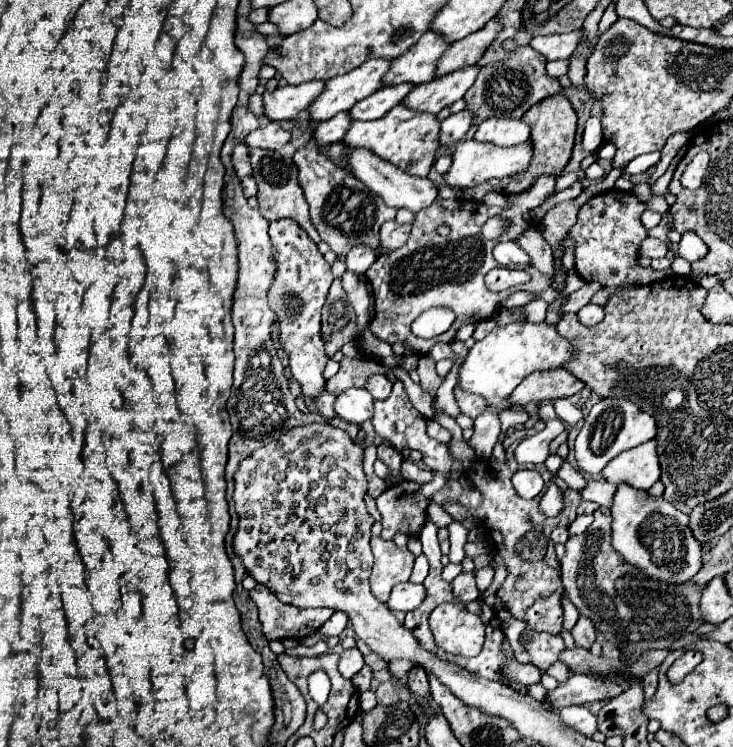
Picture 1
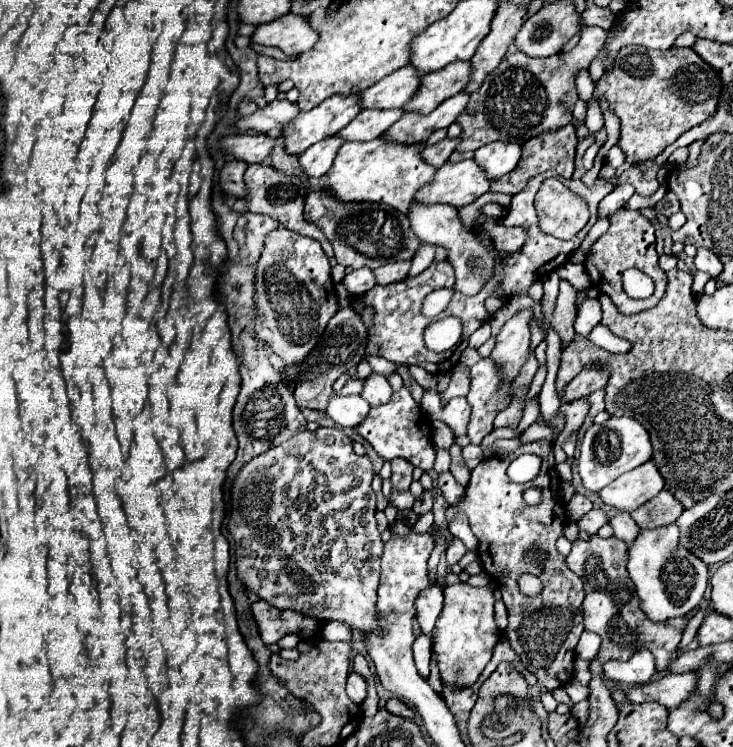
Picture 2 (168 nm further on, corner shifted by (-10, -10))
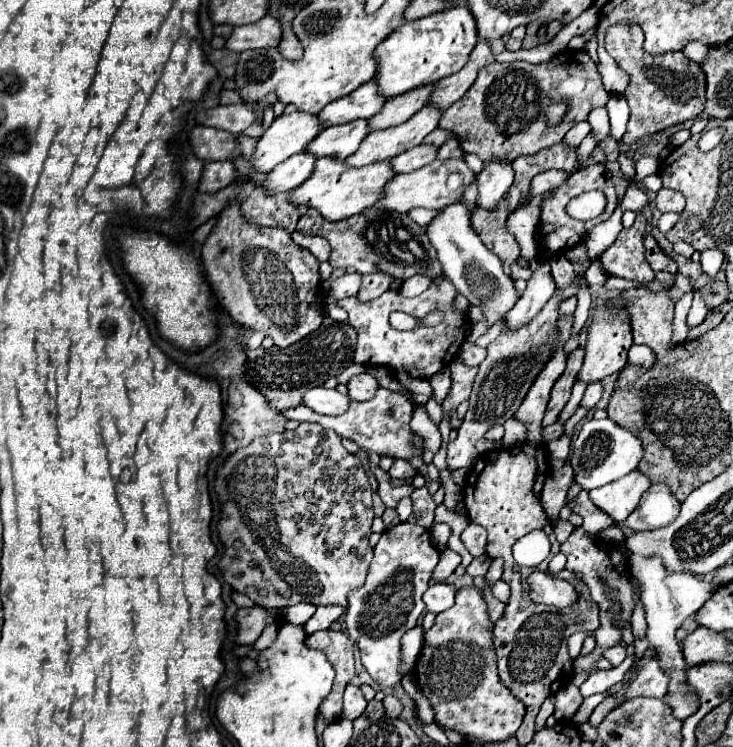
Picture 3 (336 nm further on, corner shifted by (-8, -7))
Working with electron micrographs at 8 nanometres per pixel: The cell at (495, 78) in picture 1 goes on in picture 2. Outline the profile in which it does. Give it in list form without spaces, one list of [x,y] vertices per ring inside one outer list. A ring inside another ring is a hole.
[[[582,26],[582,38],[570,52],[554,54],[548,58],[530,58],[516,52],[504,58],[480,90],[470,94],[470,102],[456,118],[462,126],[462,138],[456,146],[458,152],[478,150],[490,142],[518,142],[524,144],[548,130],[560,130],[572,122],[572,110],[578,100],[576,74],[588,70],[606,42],[606,32],[598,26]]]

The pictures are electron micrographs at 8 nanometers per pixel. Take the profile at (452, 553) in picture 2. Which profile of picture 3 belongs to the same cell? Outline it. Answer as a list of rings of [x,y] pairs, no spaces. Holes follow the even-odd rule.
[[[444,549],[440,553],[440,563],[434,569],[434,581],[444,581],[450,573],[454,573],[454,569],[460,565],[460,555],[454,553],[452,549]]]

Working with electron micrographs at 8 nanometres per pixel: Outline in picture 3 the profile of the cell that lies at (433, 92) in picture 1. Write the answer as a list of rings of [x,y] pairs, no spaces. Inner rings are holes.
[[[428,105],[416,115],[412,115],[408,121],[404,121],[402,125],[384,131],[372,131],[362,141],[360,149],[346,159],[346,163],[354,167],[362,167],[374,161],[396,157],[398,153],[404,153],[420,145],[424,137],[438,127],[440,117],[442,117],[442,109]]]

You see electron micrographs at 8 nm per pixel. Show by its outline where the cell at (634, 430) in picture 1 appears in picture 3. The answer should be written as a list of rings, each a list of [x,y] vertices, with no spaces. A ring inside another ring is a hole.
[[[602,419],[602,421],[586,421],[584,427],[580,429],[576,441],[574,441],[574,449],[572,449],[572,467],[574,467],[574,479],[582,485],[582,489],[592,491],[596,487],[602,487],[606,483],[612,483],[624,475],[628,475],[630,471],[634,471],[638,467],[638,463],[644,457],[644,449],[642,449],[642,441],[640,437],[636,437],[632,431],[628,431],[626,427],[614,423],[612,419]]]

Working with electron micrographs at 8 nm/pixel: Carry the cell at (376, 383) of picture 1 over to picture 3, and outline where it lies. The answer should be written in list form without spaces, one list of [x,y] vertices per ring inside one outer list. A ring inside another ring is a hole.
[[[362,373],[356,375],[348,381],[348,395],[354,401],[370,401],[370,397],[374,397],[374,393],[378,391],[378,379],[370,373]]]

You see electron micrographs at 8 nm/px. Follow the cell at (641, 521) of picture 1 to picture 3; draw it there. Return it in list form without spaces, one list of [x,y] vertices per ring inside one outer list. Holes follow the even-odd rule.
[[[631,554],[628,557],[628,569],[630,569],[632,577],[636,579],[636,583],[640,585],[640,601],[642,601],[644,611],[646,611],[648,635],[644,639],[636,639],[636,645],[634,645],[635,661],[633,666],[626,672],[622,682],[616,687],[616,692],[633,677],[637,670],[637,665],[648,647],[656,647],[660,665],[670,671],[670,685],[668,685],[666,703],[672,707],[674,717],[682,721],[682,719],[686,719],[688,715],[692,715],[698,709],[698,699],[694,697],[692,689],[684,685],[686,661],[682,657],[682,651],[680,651],[680,645],[678,645],[676,637],[674,637],[674,633],[690,615],[694,615],[706,603],[706,599],[710,599],[710,593],[714,593],[716,585],[698,579],[698,575],[694,575],[694,573],[668,573],[666,565],[662,565],[662,557],[643,557]]]

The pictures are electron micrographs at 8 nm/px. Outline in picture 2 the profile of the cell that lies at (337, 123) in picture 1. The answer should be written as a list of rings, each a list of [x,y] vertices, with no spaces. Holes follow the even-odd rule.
[[[330,136],[328,140],[316,142],[312,148],[302,152],[298,156],[300,168],[308,178],[320,178],[328,172],[332,166],[332,160],[336,158],[336,152],[344,140],[336,140],[336,136]]]

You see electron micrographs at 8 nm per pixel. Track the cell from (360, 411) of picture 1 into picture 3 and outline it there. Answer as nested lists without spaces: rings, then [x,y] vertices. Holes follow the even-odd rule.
[[[314,387],[306,393],[304,405],[310,407],[316,413],[324,415],[342,415],[350,407],[350,397],[348,393],[340,393],[336,389],[326,389],[326,387]]]

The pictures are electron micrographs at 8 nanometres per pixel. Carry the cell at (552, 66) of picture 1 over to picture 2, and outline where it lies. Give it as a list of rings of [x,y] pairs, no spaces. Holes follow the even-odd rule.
[[[580,72],[580,76],[576,76],[576,82],[578,82],[578,94],[580,94],[580,100],[588,106],[592,94],[594,94],[594,84],[590,80],[590,74],[588,72]]]

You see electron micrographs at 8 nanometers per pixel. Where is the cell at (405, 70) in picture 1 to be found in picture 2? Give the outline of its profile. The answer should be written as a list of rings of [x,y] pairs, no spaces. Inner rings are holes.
[[[404,66],[390,76],[382,78],[380,82],[372,84],[364,92],[360,92],[360,108],[378,108],[378,110],[392,110],[406,104],[416,88],[418,88],[420,76],[416,76],[416,70],[412,66]]]

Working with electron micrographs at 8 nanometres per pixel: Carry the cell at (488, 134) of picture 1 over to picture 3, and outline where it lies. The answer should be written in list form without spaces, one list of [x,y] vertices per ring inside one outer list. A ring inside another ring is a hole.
[[[484,161],[484,169],[476,177],[478,181],[478,205],[494,209],[514,181],[514,171],[508,161]]]

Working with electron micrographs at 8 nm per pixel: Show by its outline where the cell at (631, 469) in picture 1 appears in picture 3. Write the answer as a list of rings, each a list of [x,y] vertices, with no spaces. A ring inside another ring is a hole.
[[[636,469],[634,473],[628,473],[618,481],[590,491],[590,499],[594,505],[598,505],[598,509],[608,513],[618,523],[624,521],[636,509],[642,493],[650,485],[650,479],[640,469]]]

